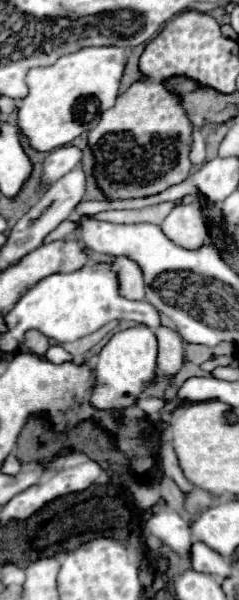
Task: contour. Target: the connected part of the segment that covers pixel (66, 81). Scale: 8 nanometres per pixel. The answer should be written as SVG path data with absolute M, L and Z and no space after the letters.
M83 48L75 54L61 56L55 64L45 68L33 68L27 74L29 94L19 102L17 126L19 132L29 140L29 146L37 152L51 152L55 148L71 144L83 132L89 132L99 122L99 116L109 110L119 94L119 80L127 62L125 48Z

